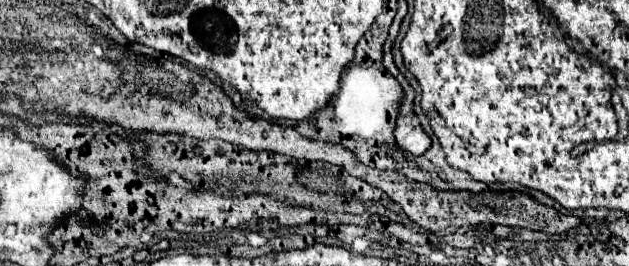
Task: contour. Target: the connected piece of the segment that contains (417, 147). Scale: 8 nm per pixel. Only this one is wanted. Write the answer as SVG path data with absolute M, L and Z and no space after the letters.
M396 77L400 81L400 85L404 87L404 103L398 115L398 129L396 129L396 141L398 147L404 149L406 153L412 155L422 155L428 151L428 147L432 145L430 135L422 129L418 117L414 115L412 107L414 107L414 95L416 91L408 85L408 81L404 77Z

